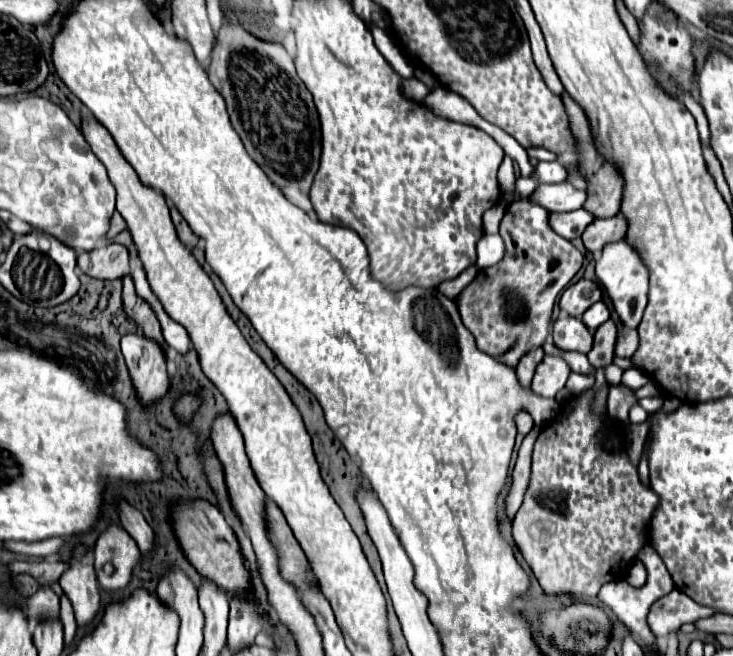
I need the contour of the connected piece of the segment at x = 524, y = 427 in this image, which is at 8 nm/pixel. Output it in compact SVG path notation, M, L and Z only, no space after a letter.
M517 412L515 422L517 422L517 430L519 430L521 434L529 434L531 428L533 428L533 418L531 418L527 412Z

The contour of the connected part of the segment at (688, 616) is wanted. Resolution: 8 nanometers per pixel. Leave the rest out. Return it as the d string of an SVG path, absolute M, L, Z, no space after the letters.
M677 588L669 592L667 596L659 598L647 616L649 628L657 638L665 638L669 632L679 630L681 624L693 622L699 618L713 616L715 608L697 604L693 598L689 598L685 592L679 592Z

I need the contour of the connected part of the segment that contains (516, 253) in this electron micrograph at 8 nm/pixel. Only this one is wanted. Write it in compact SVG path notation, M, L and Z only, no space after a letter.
M529 198L513 200L507 206L505 216L501 220L499 234L503 236L505 246L507 246L505 258L499 264L481 270L483 276L477 276L461 292L461 296L457 296L455 302L459 306L465 328L475 336L477 348L487 352L495 360L501 360L501 364L509 364L511 368L515 368L519 364L521 356L525 356L525 352L529 352L537 346L543 346L543 342L549 334L555 298L571 282L571 278L579 272L579 268L583 264L583 256L569 240L565 240L563 236L553 232L553 228L549 228L549 210L541 208L539 204L533 204Z

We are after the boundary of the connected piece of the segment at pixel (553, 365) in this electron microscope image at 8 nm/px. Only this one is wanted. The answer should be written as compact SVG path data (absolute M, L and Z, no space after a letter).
M545 356L543 362L537 366L535 378L533 378L533 392L539 396L554 399L557 393L566 385L569 376L569 366L563 358L557 356Z

